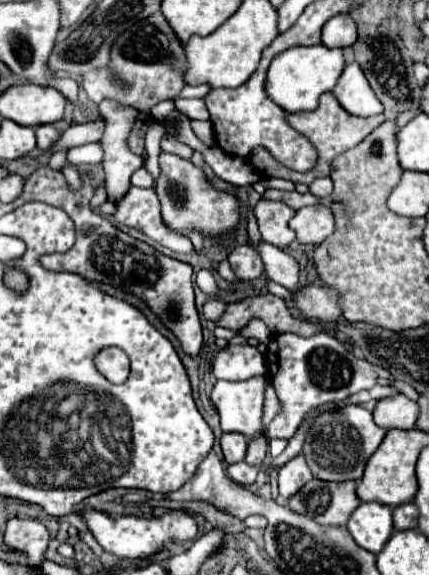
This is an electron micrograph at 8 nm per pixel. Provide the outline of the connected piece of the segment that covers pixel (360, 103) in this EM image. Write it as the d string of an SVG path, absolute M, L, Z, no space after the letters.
M350 63L344 67L344 71L342 71L336 87L332 89L332 93L336 95L340 105L352 115L370 117L370 115L378 115L384 111L382 103L374 95L372 87L366 81L358 63Z

